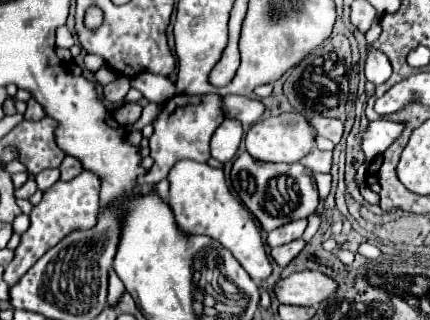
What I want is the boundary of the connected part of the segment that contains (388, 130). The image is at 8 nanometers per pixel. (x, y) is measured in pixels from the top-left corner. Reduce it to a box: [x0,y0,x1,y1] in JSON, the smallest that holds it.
[362,119,404,161]

